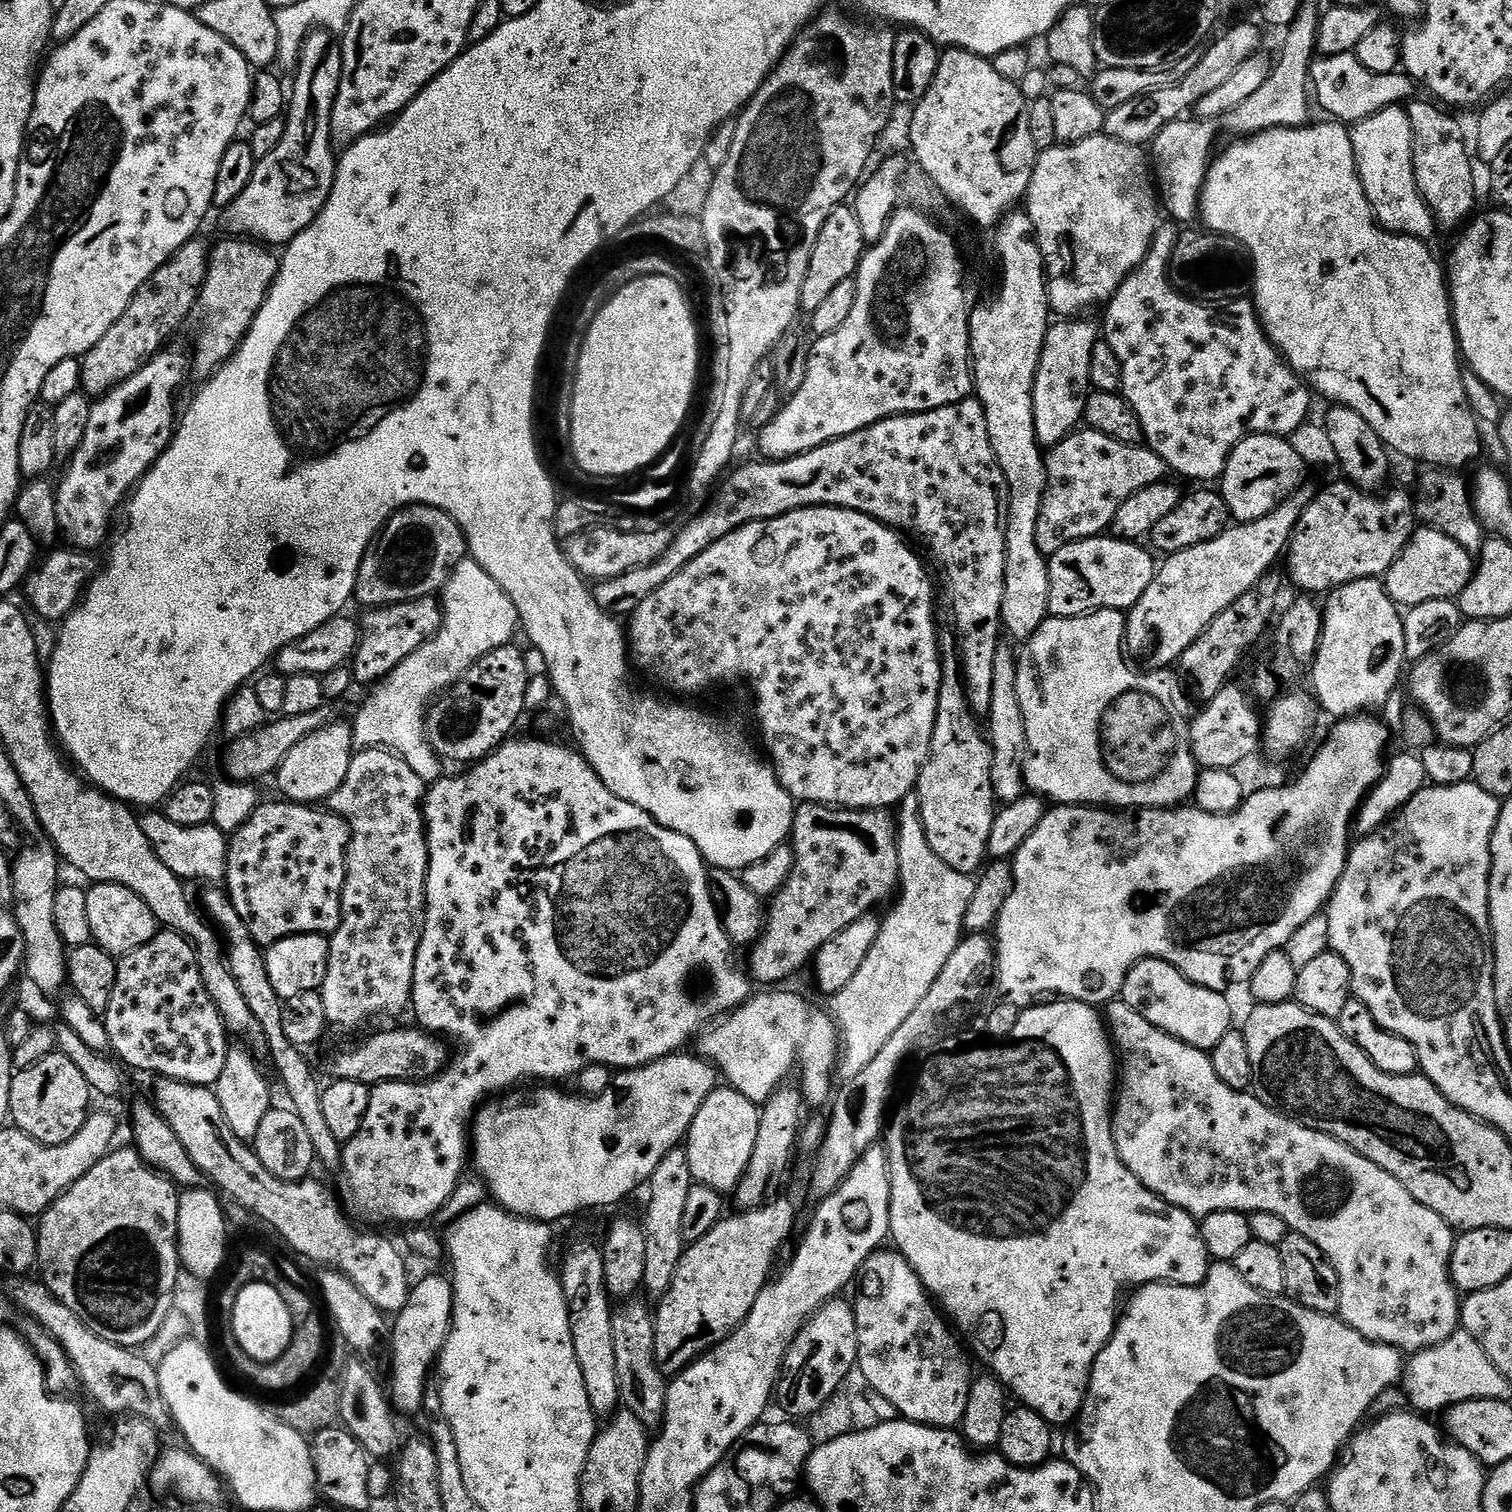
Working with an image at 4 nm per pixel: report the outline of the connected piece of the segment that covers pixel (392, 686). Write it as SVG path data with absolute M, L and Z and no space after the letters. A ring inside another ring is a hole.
M474 559L458 562L443 586L443 596L442 619L435 636L371 689L372 697L361 706L356 720L351 721L353 741L361 749L387 748L395 752L428 786L442 776L442 760L428 745L426 731L426 713L432 701L461 680L470 666L490 654L490 650L513 643L512 635L518 632L514 602Z

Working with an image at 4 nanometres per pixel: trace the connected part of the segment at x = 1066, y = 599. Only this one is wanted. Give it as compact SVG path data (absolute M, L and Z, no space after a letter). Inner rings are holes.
M1111 534L1092 536L1089 540L1062 546L1062 550L1048 560L1049 617L1086 616L1090 612L1099 612L1101 608L1133 608L1138 598L1146 594L1146 586L1150 586L1158 567L1157 561L1152 561L1153 553L1147 547L1140 547L1144 546Z

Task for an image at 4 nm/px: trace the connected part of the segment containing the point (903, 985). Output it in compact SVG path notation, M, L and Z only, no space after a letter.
M911 792L898 805L897 840L898 846L898 870L900 871L900 883L898 885L898 897L900 901L892 908L892 913L880 925L880 933L870 946L870 954L866 954L866 962L854 974L853 980L842 990L831 997L830 1015L836 1022L840 1033L840 1059L838 1061L838 1076L841 1081L853 1080L874 1058L882 1051L882 1046L890 1042L890 1038L898 1031L898 1026L914 1014L918 1002L926 998L930 986L934 986L934 978L942 974L942 966L946 966L946 958L954 954L954 950L960 944L965 935L964 919L970 907L971 898L974 897L977 881L966 874L958 874L958 870L950 870L942 858L930 849L926 840L925 830L921 822L920 799L916 792Z

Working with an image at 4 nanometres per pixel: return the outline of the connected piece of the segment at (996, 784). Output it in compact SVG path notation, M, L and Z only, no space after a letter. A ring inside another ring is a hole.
M1001 646L994 654L994 690L990 690L990 710L986 713L986 735L992 746L992 790L1001 805L1014 803L1026 792L1026 726L1022 718L1022 706L1018 702L1017 663L1017 653L1012 653L1008 646Z

